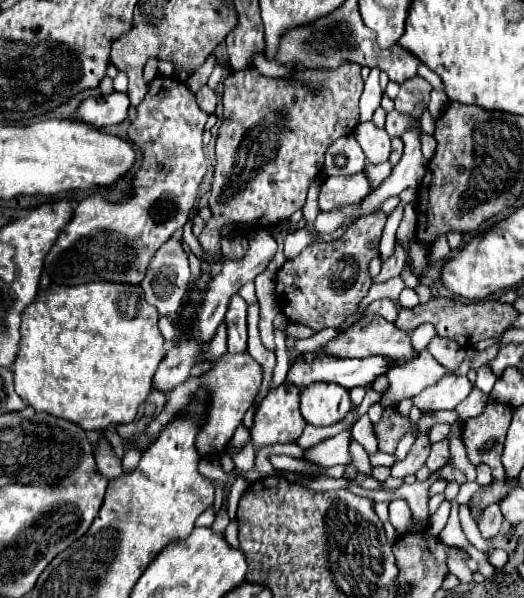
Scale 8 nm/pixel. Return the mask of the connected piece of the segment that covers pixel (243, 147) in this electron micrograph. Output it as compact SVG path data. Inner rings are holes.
M343 63L333 71L309 71L309 69L295 69L297 81L285 81L285 79L271 79L271 77L263 77L257 69L245 69L245 71L235 71L225 79L225 89L223 89L223 123L219 127L219 135L217 135L217 145L215 145L215 155L217 155L217 165L215 165L215 173L213 173L213 185L209 191L209 209L211 209L211 219L205 221L205 229L201 231L201 235L197 237L201 249L203 249L203 271L211 273L211 265L217 263L221 259L221 229L227 225L241 225L241 227L275 227L277 223L281 223L283 219L289 219L297 209L303 207L305 197L307 197L307 187L309 183L323 171L323 155L329 147L329 143L337 141L343 135L351 135L353 129L359 123L359 97L363 91L363 79L359 75L361 67L355 63ZM319 85L321 91L313 93L311 87Z

